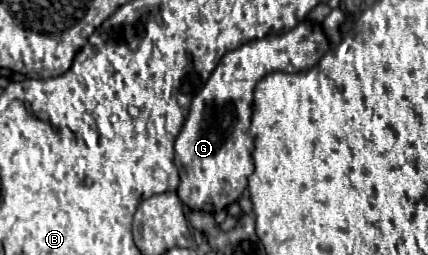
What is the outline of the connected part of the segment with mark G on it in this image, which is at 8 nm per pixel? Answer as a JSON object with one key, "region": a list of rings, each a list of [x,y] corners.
{"region":[[[308,20],[308,28],[306,22],[298,24],[294,30],[286,32],[286,34],[274,34],[274,36],[266,36],[262,40],[252,40],[232,52],[228,52],[220,64],[214,68],[210,80],[206,82],[206,86],[200,90],[198,96],[194,96],[188,118],[184,122],[182,132],[176,138],[174,144],[174,152],[176,152],[176,168],[180,172],[180,186],[178,186],[178,196],[180,200],[190,208],[190,210],[202,210],[202,212],[222,212],[224,208],[228,208],[230,204],[234,204],[240,194],[244,192],[244,188],[248,186],[248,176],[252,174],[252,132],[248,132],[248,124],[252,118],[252,92],[256,82],[274,70],[280,72],[306,72],[310,68],[314,68],[320,58],[330,50],[330,42],[328,36],[324,34],[322,40],[322,26],[314,24]]]}

